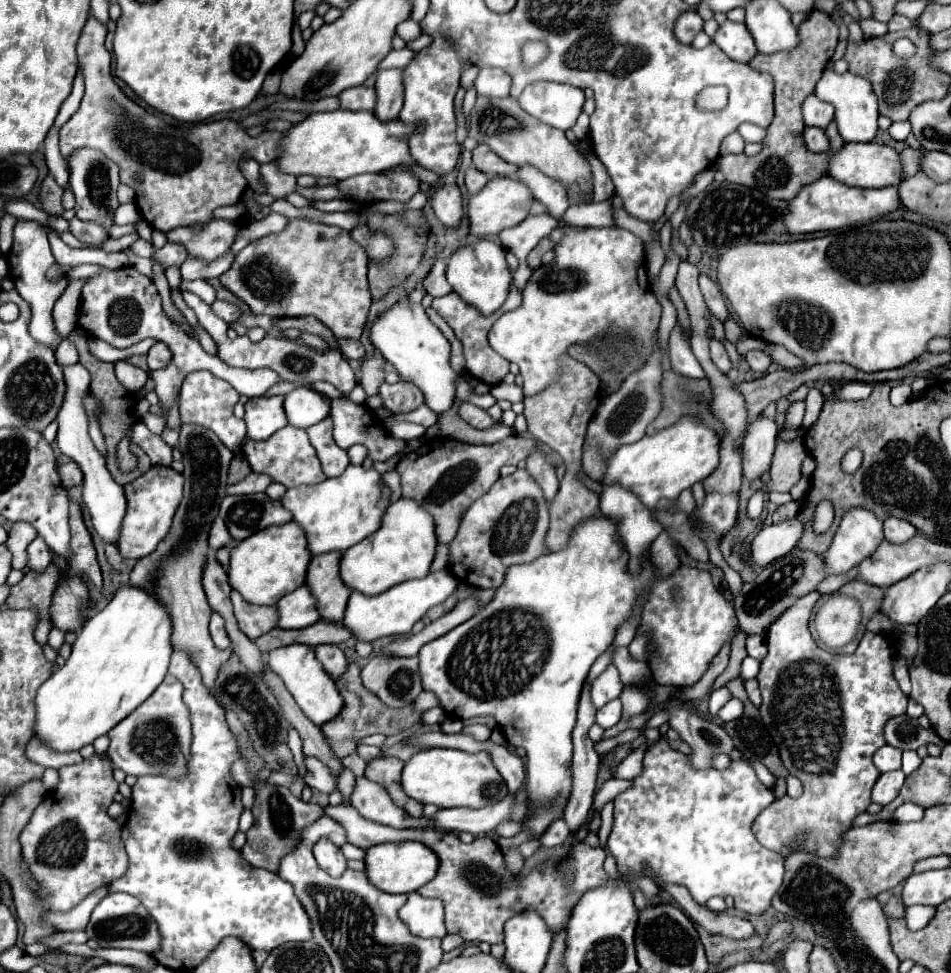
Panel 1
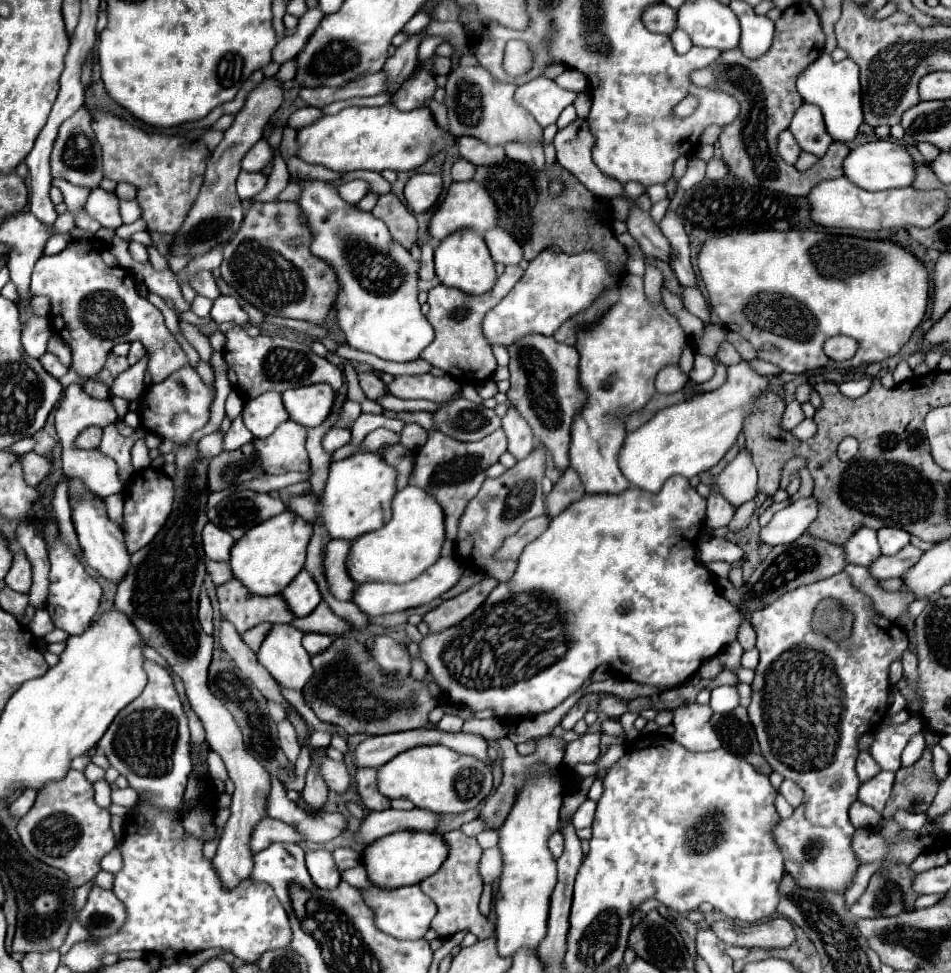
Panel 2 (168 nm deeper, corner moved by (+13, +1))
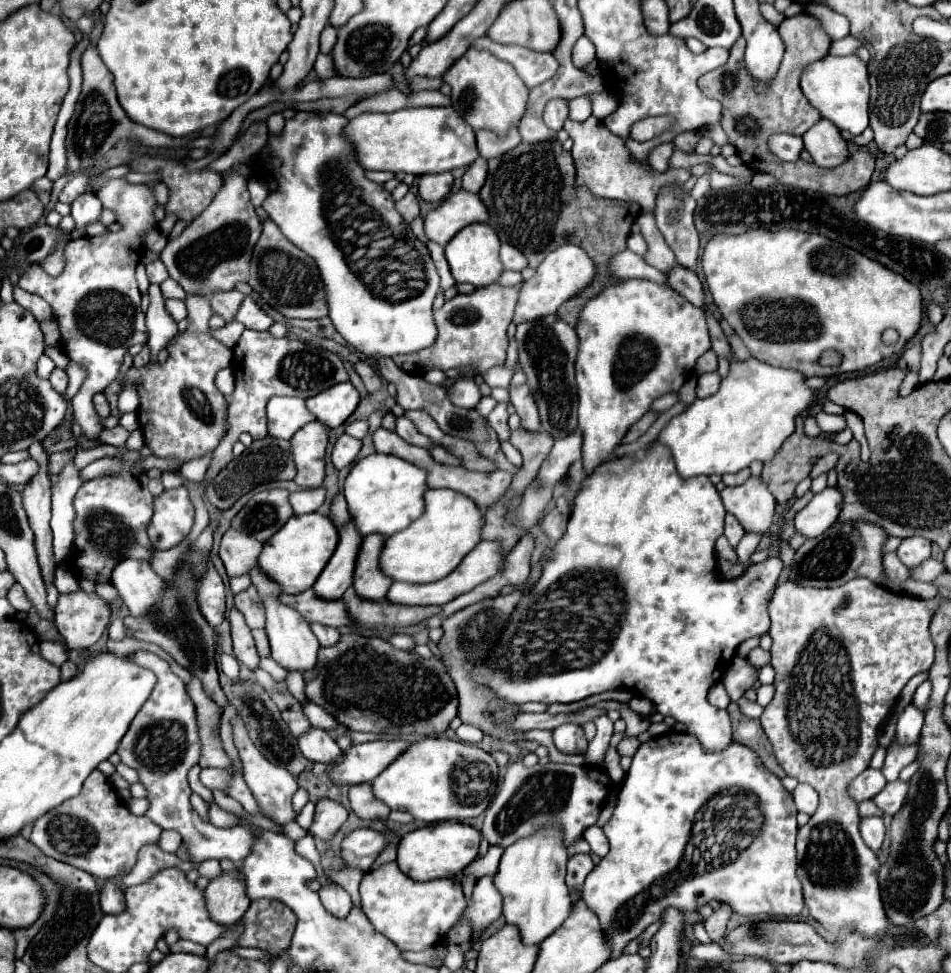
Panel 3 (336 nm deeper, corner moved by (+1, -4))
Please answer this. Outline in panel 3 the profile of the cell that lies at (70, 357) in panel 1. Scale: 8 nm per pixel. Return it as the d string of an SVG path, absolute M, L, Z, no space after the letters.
M56 367L56 369L50 373L50 383L52 383L52 387L54 387L58 393L64 393L66 387L68 387L68 375L66 375L66 371Z

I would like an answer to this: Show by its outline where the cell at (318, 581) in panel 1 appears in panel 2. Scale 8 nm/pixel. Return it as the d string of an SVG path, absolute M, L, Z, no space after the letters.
M330 540L326 548L326 576L332 594L338 600L352 600L356 582L350 578L348 568L346 568L346 558L350 552L352 542L350 540Z

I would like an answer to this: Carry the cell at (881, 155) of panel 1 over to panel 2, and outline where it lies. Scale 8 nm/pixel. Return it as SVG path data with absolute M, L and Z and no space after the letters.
M874 140L852 148L852 152L844 162L844 172L846 172L846 178L850 178L854 184L866 190L906 188L906 186L912 186L916 178L916 162L902 144L896 144L890 140Z

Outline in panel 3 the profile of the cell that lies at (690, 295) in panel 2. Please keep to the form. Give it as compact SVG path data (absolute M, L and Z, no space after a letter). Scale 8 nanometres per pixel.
M676 265L668 273L668 281L670 281L670 287L676 289L682 297L686 297L692 305L696 305L696 307L704 307L706 305L704 287L702 287L702 283L700 283L700 279L698 279L698 275L694 271Z

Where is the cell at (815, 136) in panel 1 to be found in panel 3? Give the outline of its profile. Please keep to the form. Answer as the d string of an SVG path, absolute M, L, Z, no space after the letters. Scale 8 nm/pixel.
M772 135L768 147L782 159L782 161L796 161L802 151L802 139L794 135Z

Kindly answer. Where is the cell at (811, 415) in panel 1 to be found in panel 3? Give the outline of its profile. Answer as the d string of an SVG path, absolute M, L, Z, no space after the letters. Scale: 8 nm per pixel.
M820 411L820 413L816 415L816 421L818 421L818 427L820 427L822 431L828 431L828 433L846 429L846 423L844 423L844 417L842 417L842 415L830 415L830 413Z

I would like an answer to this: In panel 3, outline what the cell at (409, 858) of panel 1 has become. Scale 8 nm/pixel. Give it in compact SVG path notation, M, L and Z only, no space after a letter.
M444 821L436 825L428 825L416 831L406 833L398 843L398 867L414 881L432 881L432 879L450 879L464 871L478 855L480 847L480 831L470 825Z

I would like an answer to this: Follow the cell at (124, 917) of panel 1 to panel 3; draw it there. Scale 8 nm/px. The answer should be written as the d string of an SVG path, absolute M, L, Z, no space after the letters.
M106 881L102 891L100 891L100 907L104 915L120 915L122 909L126 909L124 903L124 891L120 889L118 883Z

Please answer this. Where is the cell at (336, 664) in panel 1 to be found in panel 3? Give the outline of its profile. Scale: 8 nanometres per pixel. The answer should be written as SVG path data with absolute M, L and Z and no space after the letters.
M314 623L314 625L312 625L312 631L314 631L320 647L332 647L332 645L338 643L338 639L340 639L340 631L334 629L334 627L324 627L324 625Z

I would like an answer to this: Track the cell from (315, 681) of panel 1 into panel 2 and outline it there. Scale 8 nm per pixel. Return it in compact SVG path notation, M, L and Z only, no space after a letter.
M274 624L266 634L258 662L272 674L272 678L286 686L302 690L314 674L310 666L310 654L302 646L302 632L288 624Z

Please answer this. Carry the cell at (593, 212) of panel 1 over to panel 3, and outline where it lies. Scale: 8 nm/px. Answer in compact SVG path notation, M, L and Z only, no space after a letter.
M502 243L500 259L504 263L504 269L510 269L510 271L522 271L522 269L528 267L522 251L518 251L516 247L510 247L510 243Z

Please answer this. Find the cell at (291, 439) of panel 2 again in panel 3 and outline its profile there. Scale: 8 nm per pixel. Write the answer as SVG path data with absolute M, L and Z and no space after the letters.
M312 421L298 429L292 443L292 459L296 465L296 485L300 487L320 487L324 479L324 455L328 445L328 427L320 421Z

